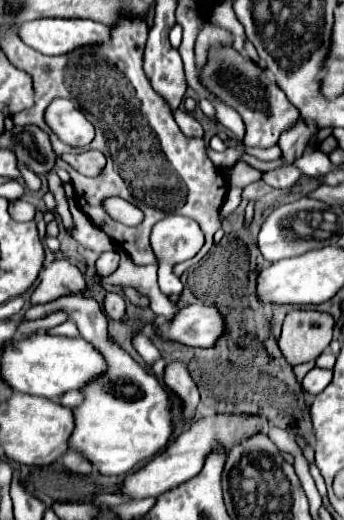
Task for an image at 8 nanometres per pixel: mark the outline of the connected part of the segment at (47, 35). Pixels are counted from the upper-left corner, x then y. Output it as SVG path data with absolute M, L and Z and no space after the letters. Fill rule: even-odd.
M44 18L22 24L18 34L30 48L48 56L60 56L74 48L110 40L110 26L94 20Z

